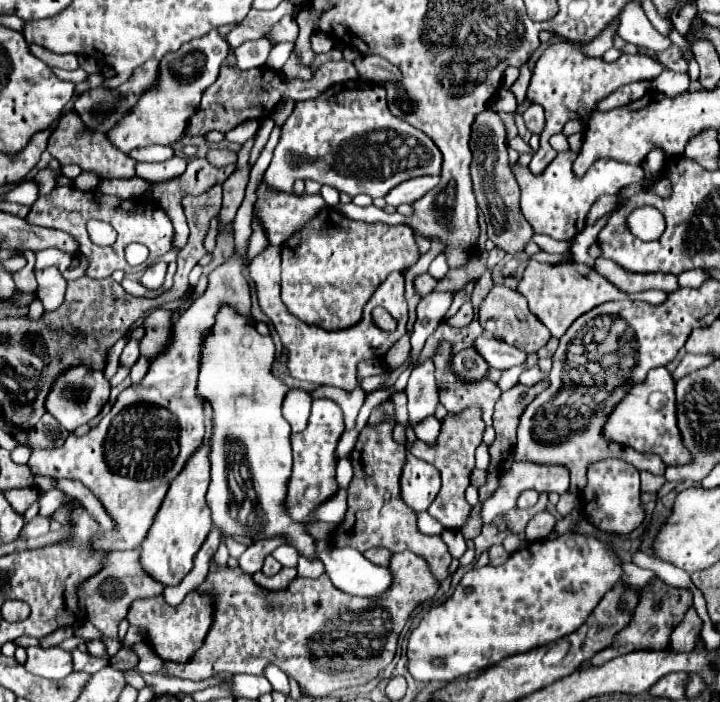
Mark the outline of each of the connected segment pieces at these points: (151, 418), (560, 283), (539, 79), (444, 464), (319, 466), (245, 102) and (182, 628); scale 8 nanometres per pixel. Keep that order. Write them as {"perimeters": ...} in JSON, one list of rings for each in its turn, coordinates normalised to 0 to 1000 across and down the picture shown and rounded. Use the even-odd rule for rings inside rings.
{"perimeters":[[[[321,365],[290,390],[290,410],[243,459],[243,487],[232,504],[210,516],[204,536],[193,547],[174,553],[154,587],[118,621],[99,618],[85,638],[49,641],[40,652],[46,675],[71,681],[113,684],[143,715],[146,726],[163,744],[160,758],[143,758],[129,769],[132,781],[182,783],[201,769],[215,732],[240,681],[254,670],[265,644],[276,638],[285,621],[282,567],[274,561],[274,538],[282,507],[282,487],[293,476],[307,436],[321,436],[329,447],[346,450],[349,419],[340,399],[346,370]]],[[[738,368],[732,370],[732,382],[726,387],[726,396],[721,399],[715,413],[732,425],[736,443],[763,467],[763,473],[771,481],[779,481],[788,473],[788,467],[807,447],[818,444],[821,439],[826,439],[838,430],[876,425],[876,427],[896,427],[901,433],[915,433],[926,425],[926,419],[921,413],[893,413],[885,419],[863,416],[854,407],[849,407],[849,402],[843,402],[829,385],[824,385],[821,379],[804,376],[804,373],[782,373],[782,376],[765,379],[765,376],[738,370]]],[[[768,60],[740,97],[732,140],[743,148],[751,148],[760,168],[757,185],[751,188],[751,211],[742,218],[738,228],[738,239],[743,242],[743,248],[751,248],[751,242],[757,242],[763,231],[774,222],[774,217],[763,208],[763,197],[779,188],[790,171],[807,171],[810,165],[824,160],[832,142],[843,140],[857,125],[876,117],[904,117],[921,103],[921,94],[899,77],[865,77],[857,88],[843,91],[835,83],[813,83],[804,71],[804,60]]],[[[656,578],[635,593],[621,590],[604,638],[588,632],[585,627],[579,627],[576,635],[571,638],[574,650],[599,658],[613,672],[613,698],[610,698],[607,709],[601,712],[601,718],[596,721],[596,732],[604,741],[610,741],[615,746],[615,752],[621,752],[621,755],[638,755],[651,735],[654,721],[649,718],[643,701],[651,692],[651,675],[660,667],[660,638],[668,632],[671,613],[674,613],[674,604],[668,598],[668,585],[664,578]]],[[[446,567],[446,570],[435,570],[429,607],[415,618],[404,618],[407,655],[410,655],[401,687],[401,704],[399,704],[399,724],[404,726],[404,738],[424,746],[438,744],[435,726],[449,715],[454,715],[468,701],[468,687],[465,687],[468,630],[476,613],[479,613],[479,601],[474,581],[463,570]]],[[[449,88],[432,114],[393,114],[388,108],[388,103],[363,94],[363,97],[349,97],[343,103],[338,100],[326,100],[324,94],[307,94],[304,111],[282,131],[282,142],[271,157],[271,165],[265,168],[263,179],[260,179],[260,194],[282,194],[290,185],[304,185],[304,188],[315,188],[326,179],[332,179],[340,171],[360,171],[376,162],[376,157],[393,142],[393,140],[404,140],[404,142],[426,142],[426,140],[438,140],[443,137],[449,128],[471,120],[471,117],[482,117],[482,114],[493,114],[496,111],[496,100],[490,91],[474,91],[474,88]]],[[[274,840],[263,843],[257,849],[257,855],[246,863],[232,860],[226,855],[226,846],[213,849],[213,852],[196,852],[179,863],[176,886],[179,886],[179,892],[190,892],[190,895],[201,897],[201,909],[204,909],[204,915],[210,915],[210,920],[221,937],[240,940],[240,943],[260,943],[260,937],[265,937],[265,932],[271,932],[271,926],[276,926],[276,920],[282,917],[282,912],[296,889],[299,863],[296,863],[293,852],[296,852],[293,846],[276,846]]]]}

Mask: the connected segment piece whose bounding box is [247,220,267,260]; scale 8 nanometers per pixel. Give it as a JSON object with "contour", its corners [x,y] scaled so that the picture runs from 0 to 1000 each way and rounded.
{"contour":[[[351,313],[351,336],[349,336],[349,345],[346,345],[346,359],[343,359],[343,368],[351,370],[360,359],[365,359],[371,353],[371,336],[365,333],[365,325],[357,319],[357,313]]]}

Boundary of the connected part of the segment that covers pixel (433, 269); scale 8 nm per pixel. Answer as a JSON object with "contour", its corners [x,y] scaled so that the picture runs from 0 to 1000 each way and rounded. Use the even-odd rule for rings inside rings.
{"contour":[[[610,362],[610,365],[599,373],[599,379],[596,379],[596,390],[599,390],[601,396],[607,396],[607,399],[613,399],[613,396],[621,390],[621,373],[618,373],[615,362]]]}

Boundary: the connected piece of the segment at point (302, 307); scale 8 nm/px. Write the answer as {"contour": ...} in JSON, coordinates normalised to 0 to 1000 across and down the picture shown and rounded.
{"contour":[[[449,296],[393,345],[390,370],[390,425],[399,442],[449,470],[476,470],[501,456],[507,433],[543,387],[568,382],[582,370],[582,353],[568,322],[510,319],[479,311],[465,296]]]}

